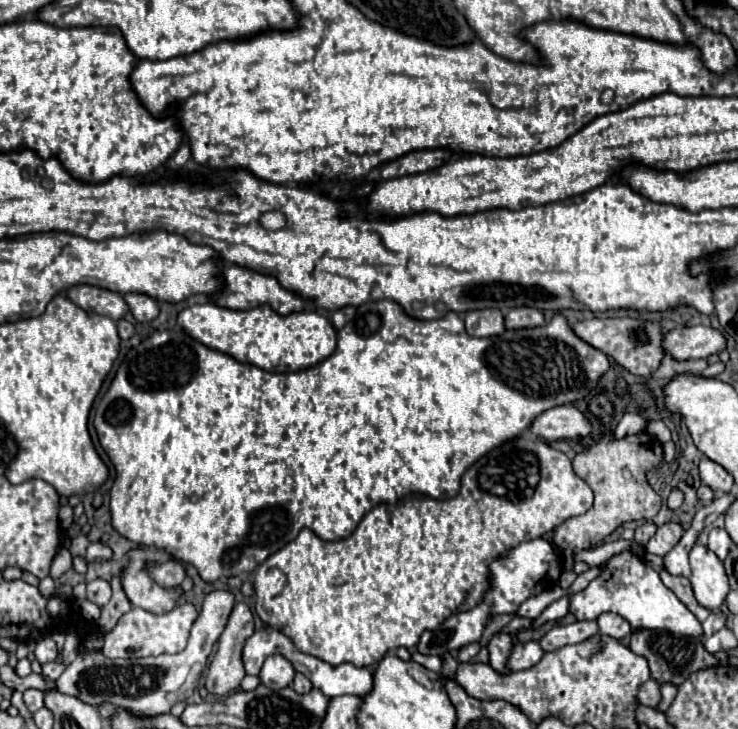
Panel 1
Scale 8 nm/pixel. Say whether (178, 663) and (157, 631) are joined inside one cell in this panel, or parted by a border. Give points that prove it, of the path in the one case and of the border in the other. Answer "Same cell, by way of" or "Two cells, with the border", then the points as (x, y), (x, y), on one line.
Two cells, with the border (101, 652), (105, 658), (110, 659), (148, 658), (160, 656), (161, 654), (178, 654), (187, 647), (191, 628), (198, 618), (199, 612)

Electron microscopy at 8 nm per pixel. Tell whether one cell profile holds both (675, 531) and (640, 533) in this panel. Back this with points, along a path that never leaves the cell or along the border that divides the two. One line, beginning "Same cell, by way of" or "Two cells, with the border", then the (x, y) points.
Two cells, with the border (644, 545), (654, 536), (654, 533), (656, 533), (656, 527)

